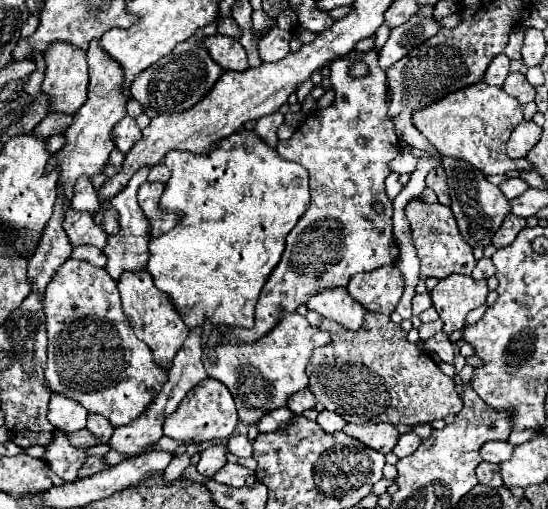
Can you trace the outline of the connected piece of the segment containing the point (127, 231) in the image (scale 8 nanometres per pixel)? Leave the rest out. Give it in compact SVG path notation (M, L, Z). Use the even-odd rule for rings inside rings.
M142 166L142 168L130 178L128 186L126 186L120 194L116 194L116 196L110 200L110 204L112 204L112 206L118 210L118 214L120 214L120 218L118 218L120 230L118 230L114 236L108 236L108 246L104 248L104 254L108 256L106 270L108 270L108 274L110 274L114 280L120 280L120 276L122 276L124 272L140 272L140 270L144 270L144 268L146 268L146 262L148 262L148 240L144 240L144 238L148 238L148 220L146 220L144 212L140 210L140 206L138 206L138 202L136 202L136 192L138 192L140 184L146 182L148 172L150 172L150 166Z

